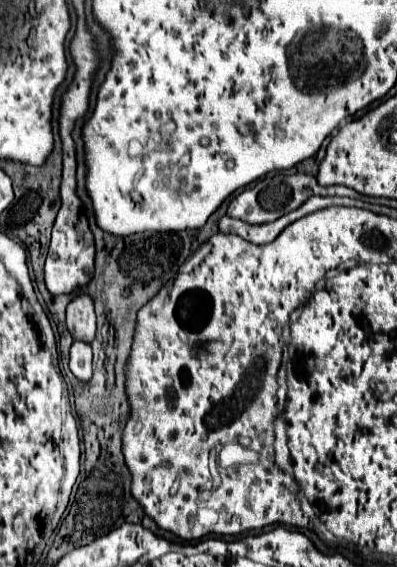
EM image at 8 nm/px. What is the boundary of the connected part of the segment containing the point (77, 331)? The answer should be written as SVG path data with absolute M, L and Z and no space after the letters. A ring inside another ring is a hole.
M79 294L73 298L73 302L67 306L67 330L73 336L73 340L83 340L87 344L95 338L95 310L93 300L85 294Z

